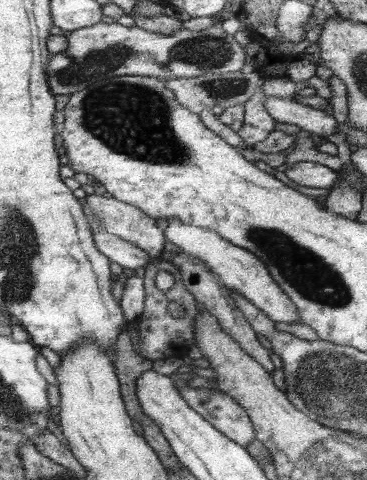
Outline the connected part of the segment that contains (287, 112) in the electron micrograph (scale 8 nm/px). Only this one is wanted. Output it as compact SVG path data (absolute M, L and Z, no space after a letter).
M265 98L266 112L280 123L296 125L300 129L318 136L332 134L337 136L342 133L338 130L336 118L324 110L306 106L301 102L296 102L294 98Z

